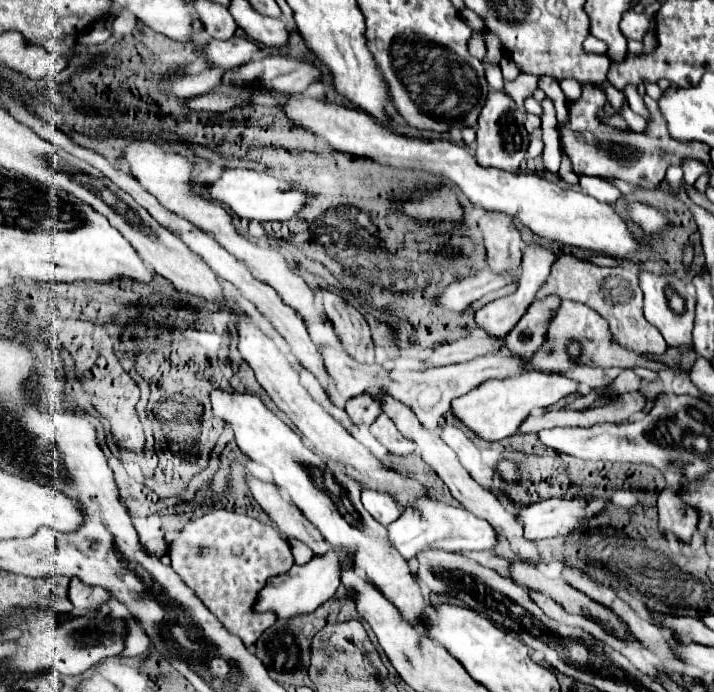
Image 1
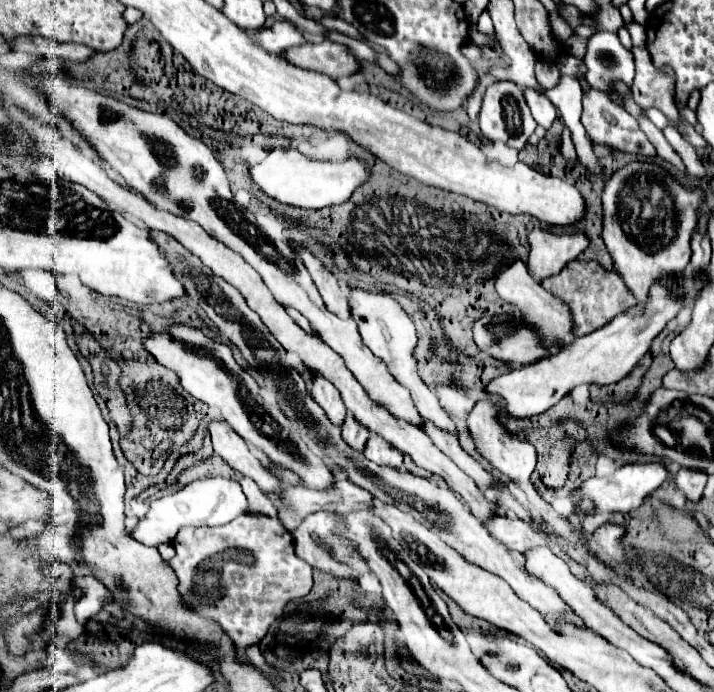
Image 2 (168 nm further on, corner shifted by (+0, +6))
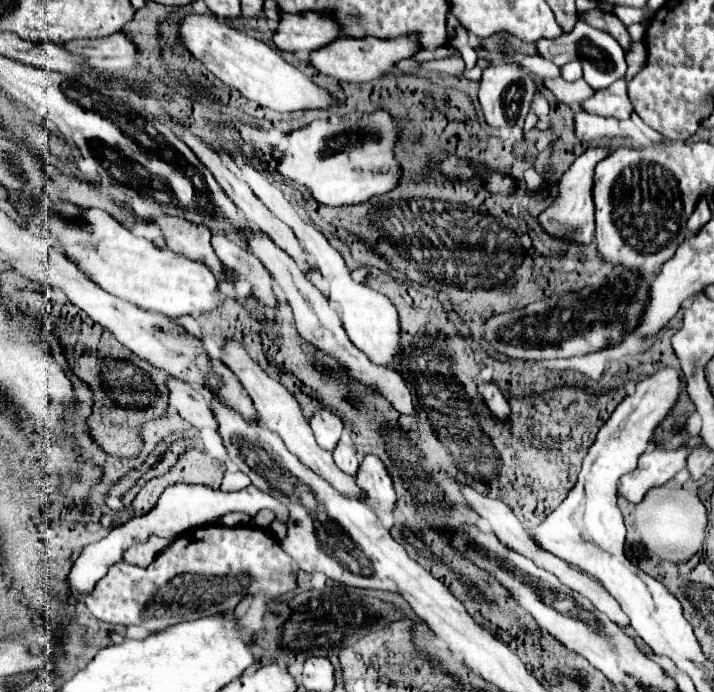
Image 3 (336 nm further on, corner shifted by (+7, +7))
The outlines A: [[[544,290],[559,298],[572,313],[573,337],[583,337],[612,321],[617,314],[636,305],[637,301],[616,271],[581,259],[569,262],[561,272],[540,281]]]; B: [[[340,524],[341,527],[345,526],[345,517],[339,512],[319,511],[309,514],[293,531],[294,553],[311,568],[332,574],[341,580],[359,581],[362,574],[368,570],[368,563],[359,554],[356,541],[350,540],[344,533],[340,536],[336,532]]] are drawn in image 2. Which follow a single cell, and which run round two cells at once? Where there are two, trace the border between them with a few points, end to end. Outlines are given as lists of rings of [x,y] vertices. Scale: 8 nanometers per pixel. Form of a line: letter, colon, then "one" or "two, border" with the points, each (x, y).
A: one
B: one

